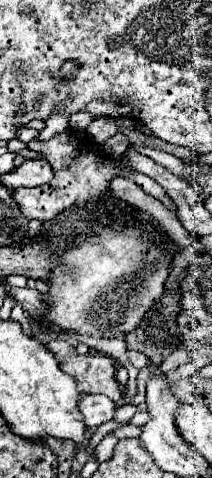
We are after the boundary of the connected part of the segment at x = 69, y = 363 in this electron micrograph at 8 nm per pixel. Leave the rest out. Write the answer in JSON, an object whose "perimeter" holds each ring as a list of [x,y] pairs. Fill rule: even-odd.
{"perimeter":[[[51,341],[45,347],[55,355],[61,371],[75,377],[81,393],[101,393],[115,403],[121,399],[123,393],[115,379],[115,365],[109,357],[99,353],[79,355],[65,341]]]}

